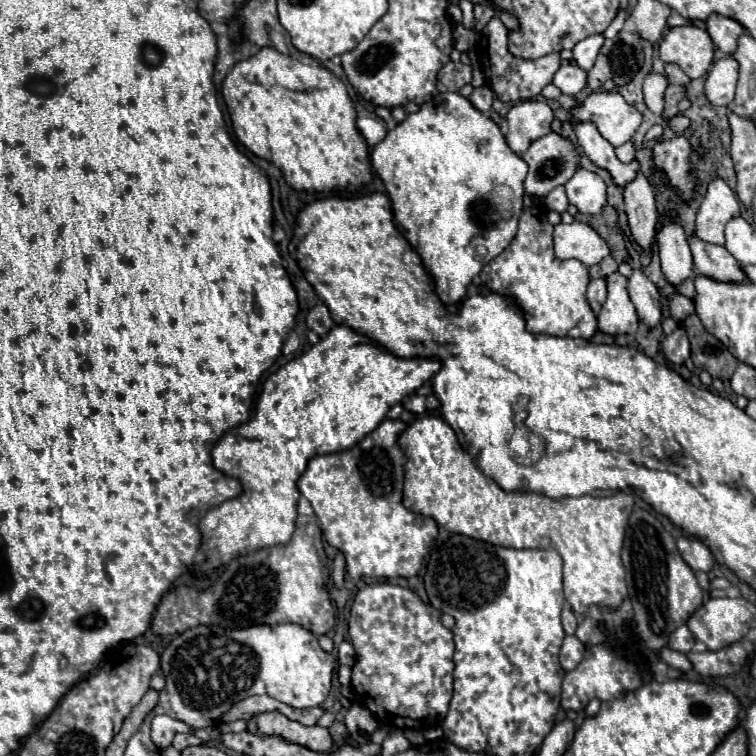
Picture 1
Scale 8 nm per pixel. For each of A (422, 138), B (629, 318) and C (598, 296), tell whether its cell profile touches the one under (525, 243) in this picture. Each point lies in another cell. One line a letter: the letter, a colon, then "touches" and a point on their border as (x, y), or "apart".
A: touches (497, 255)
B: touches (596, 323)
C: touches (587, 298)

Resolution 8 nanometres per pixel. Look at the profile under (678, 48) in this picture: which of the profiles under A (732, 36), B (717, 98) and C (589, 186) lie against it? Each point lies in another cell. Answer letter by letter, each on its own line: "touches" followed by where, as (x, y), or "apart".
A: touches (711, 39)
B: touches (710, 67)
C: apart

